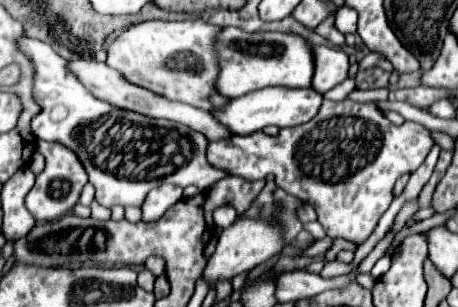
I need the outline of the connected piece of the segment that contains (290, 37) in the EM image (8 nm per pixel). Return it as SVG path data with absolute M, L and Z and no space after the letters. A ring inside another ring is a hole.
M224 28L218 42L220 76L216 90L226 98L244 96L266 86L304 88L312 86L314 50L312 44L294 32L244 32L240 28Z

